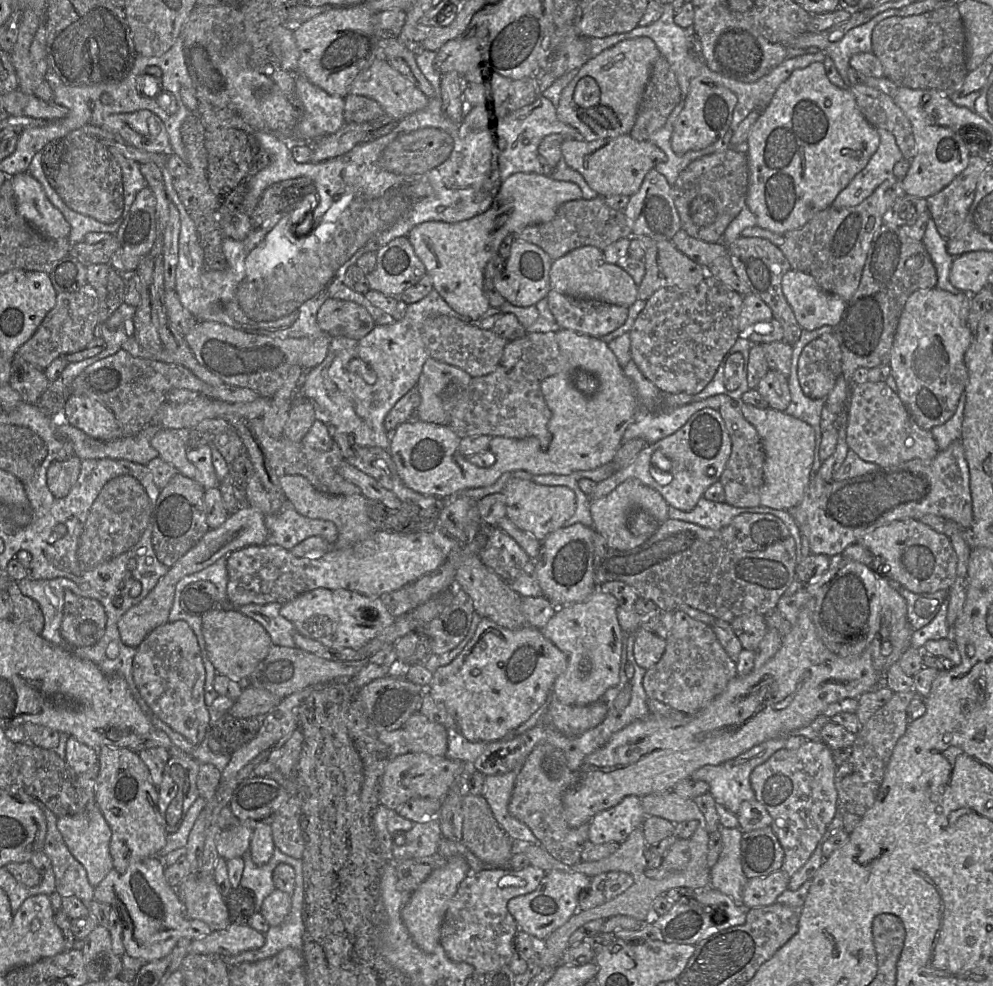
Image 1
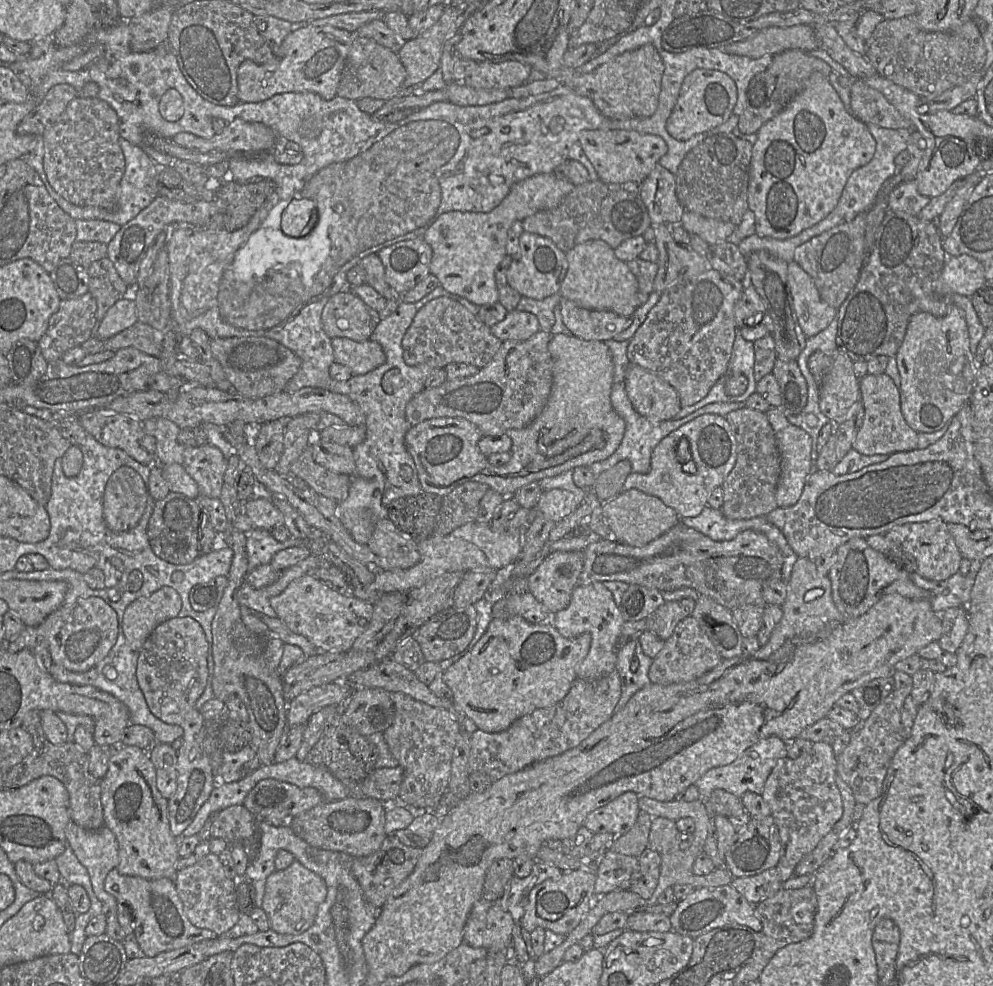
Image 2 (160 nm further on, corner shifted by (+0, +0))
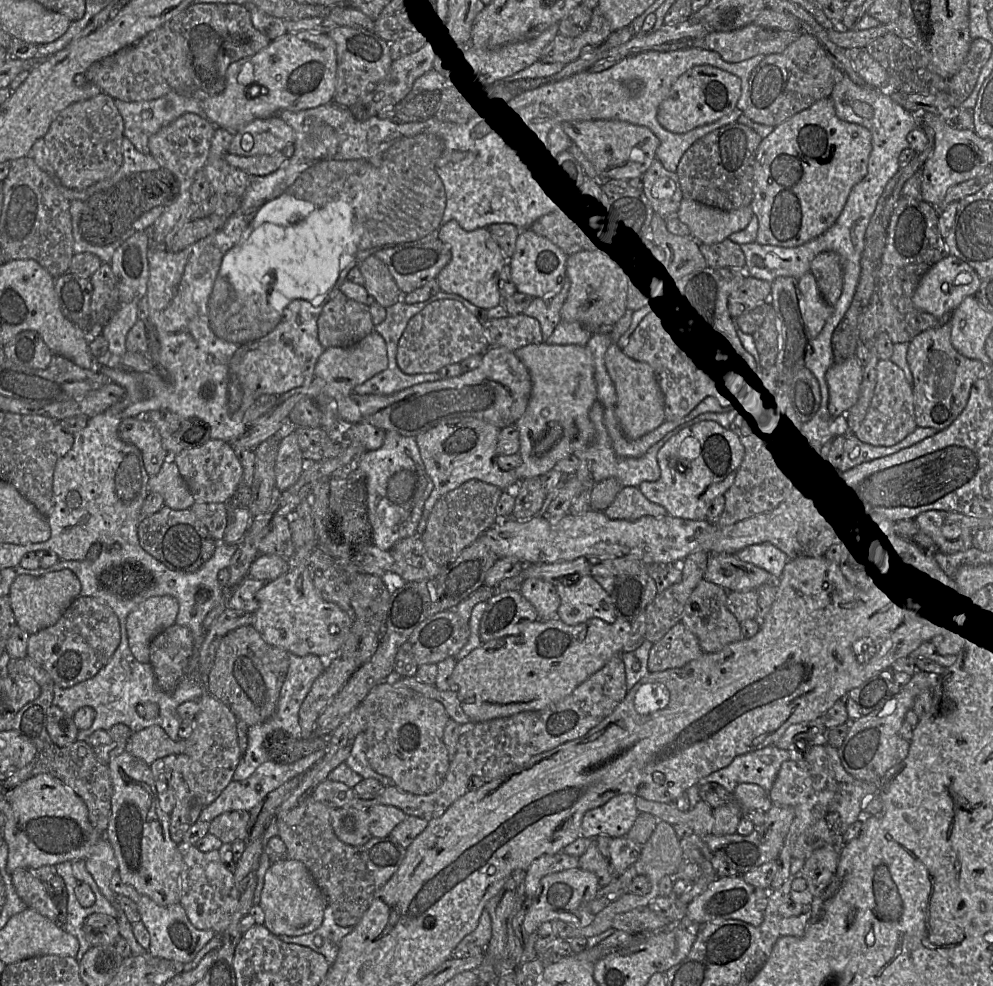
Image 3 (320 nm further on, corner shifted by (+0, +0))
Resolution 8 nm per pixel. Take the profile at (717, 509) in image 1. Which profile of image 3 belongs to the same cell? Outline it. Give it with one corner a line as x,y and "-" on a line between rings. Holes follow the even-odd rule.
769,542
747,546
735,554
739,559
758,566
777,578
780,578
790,559
786,553

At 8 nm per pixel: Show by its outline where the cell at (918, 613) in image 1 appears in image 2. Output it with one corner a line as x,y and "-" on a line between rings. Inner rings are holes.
976,566
968,575
963,575
960,571
944,581
932,581
920,576
917,572
910,573
912,582
931,594
932,609
941,614
945,610
968,606
971,598
971,591
976,577

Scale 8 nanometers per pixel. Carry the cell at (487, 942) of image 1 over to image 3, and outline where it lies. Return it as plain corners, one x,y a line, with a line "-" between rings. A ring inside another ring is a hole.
563,851
556,854
542,855
535,859
526,870
524,879
527,900
533,899
539,889
541,879
549,874
577,868
579,857
571,856

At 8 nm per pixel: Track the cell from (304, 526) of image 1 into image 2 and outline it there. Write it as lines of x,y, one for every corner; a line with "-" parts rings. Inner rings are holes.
253,528
246,534
246,538
247,573
262,564
269,564
273,556
283,549
306,545
304,541
292,536
280,542
269,531
261,528

